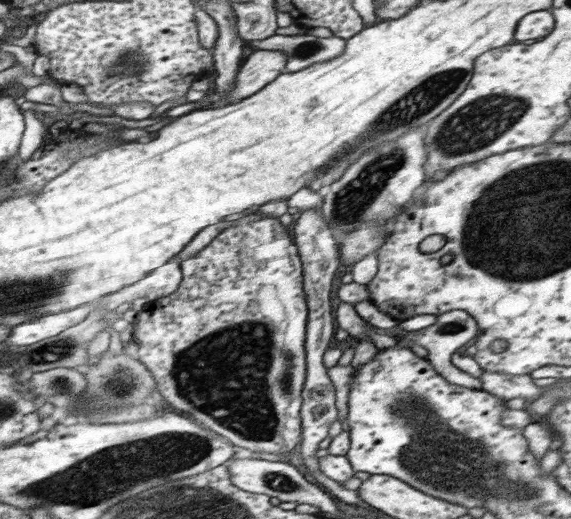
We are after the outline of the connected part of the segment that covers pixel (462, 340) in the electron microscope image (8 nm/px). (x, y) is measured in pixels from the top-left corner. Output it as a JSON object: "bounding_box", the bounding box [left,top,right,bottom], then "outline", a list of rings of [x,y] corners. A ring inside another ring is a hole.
{"bounding_box":[403,311,481,389],"outline":[[[446,311],[446,313],[440,313],[440,315],[435,315],[436,321],[432,322],[430,327],[426,329],[420,329],[420,331],[406,332],[403,336],[403,341],[410,341],[410,346],[416,344],[418,346],[428,347],[427,355],[428,359],[432,359],[432,365],[434,369],[440,367],[440,375],[444,375],[444,379],[448,383],[456,384],[457,386],[468,387],[468,389],[481,389],[481,381],[479,377],[474,377],[456,369],[454,365],[450,365],[450,355],[460,349],[462,345],[470,343],[472,337],[476,338],[478,331],[476,331],[477,325],[474,325],[474,318],[470,317],[466,311]]]}

